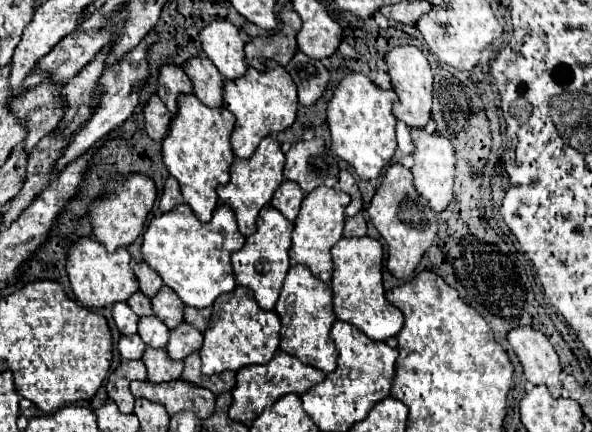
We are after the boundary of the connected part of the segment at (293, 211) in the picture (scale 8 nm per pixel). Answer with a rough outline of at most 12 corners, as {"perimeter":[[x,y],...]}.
{"perimeter":[[284,180],[270,204],[288,220],[296,220],[304,192]]}

